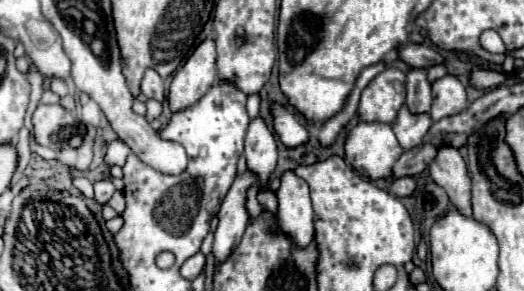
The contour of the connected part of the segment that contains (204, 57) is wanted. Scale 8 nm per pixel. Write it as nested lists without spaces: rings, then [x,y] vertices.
[[[204,40],[186,64],[174,72],[168,92],[168,104],[172,114],[194,106],[208,88],[216,82],[216,44]]]

